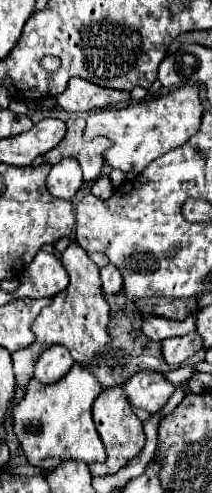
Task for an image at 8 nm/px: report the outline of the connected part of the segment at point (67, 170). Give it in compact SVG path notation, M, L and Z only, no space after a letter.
M71 157L55 163L47 175L47 189L53 197L59 197L59 199L73 199L81 183L83 183L81 167Z

